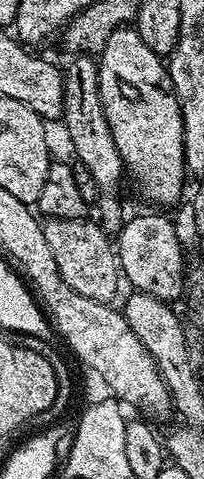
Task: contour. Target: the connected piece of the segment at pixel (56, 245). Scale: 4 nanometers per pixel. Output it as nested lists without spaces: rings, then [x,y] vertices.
[[[90,217],[82,218],[47,218],[43,222],[45,241],[53,251],[57,260],[57,272],[61,272],[61,280],[73,288],[73,292],[81,292],[81,296],[89,296],[89,300],[97,300],[108,304],[116,300],[115,293],[121,286],[119,260],[115,257],[112,239],[103,230],[98,221]]]

